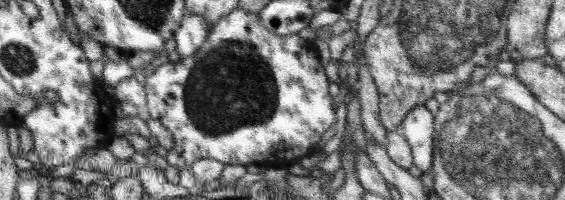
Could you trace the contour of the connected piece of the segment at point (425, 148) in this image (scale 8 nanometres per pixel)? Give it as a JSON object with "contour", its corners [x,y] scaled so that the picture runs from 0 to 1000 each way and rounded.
{"contour":[[[738,530],[712,610],[712,670],[729,735],[731,825],[765,860],[772,590],[752,530]]]}

